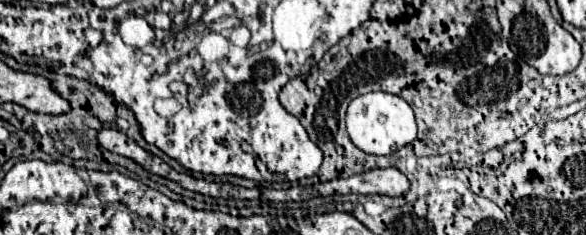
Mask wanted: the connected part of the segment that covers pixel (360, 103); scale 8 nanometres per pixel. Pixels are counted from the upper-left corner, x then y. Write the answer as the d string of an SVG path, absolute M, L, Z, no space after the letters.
M377 91L377 93L359 95L349 103L347 133L361 151L373 155L389 155L393 151L399 151L401 147L405 147L417 137L417 125L415 125L413 109L405 99L393 93Z

